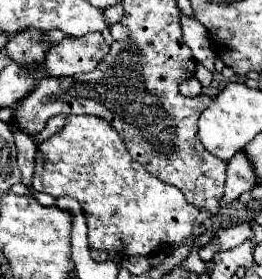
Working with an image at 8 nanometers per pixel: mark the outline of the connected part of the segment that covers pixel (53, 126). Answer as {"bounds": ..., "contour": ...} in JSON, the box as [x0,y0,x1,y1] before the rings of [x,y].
{"bounds":[33,115,65,145],"contour":[[[57,115],[57,117],[53,117],[51,121],[47,121],[47,125],[45,125],[45,129],[43,129],[43,133],[39,133],[39,137],[33,137],[33,141],[35,141],[35,145],[39,145],[39,143],[43,143],[43,141],[47,141],[51,135],[55,135],[57,131],[61,131],[61,127],[63,127],[63,123],[65,123],[65,115]]]}

